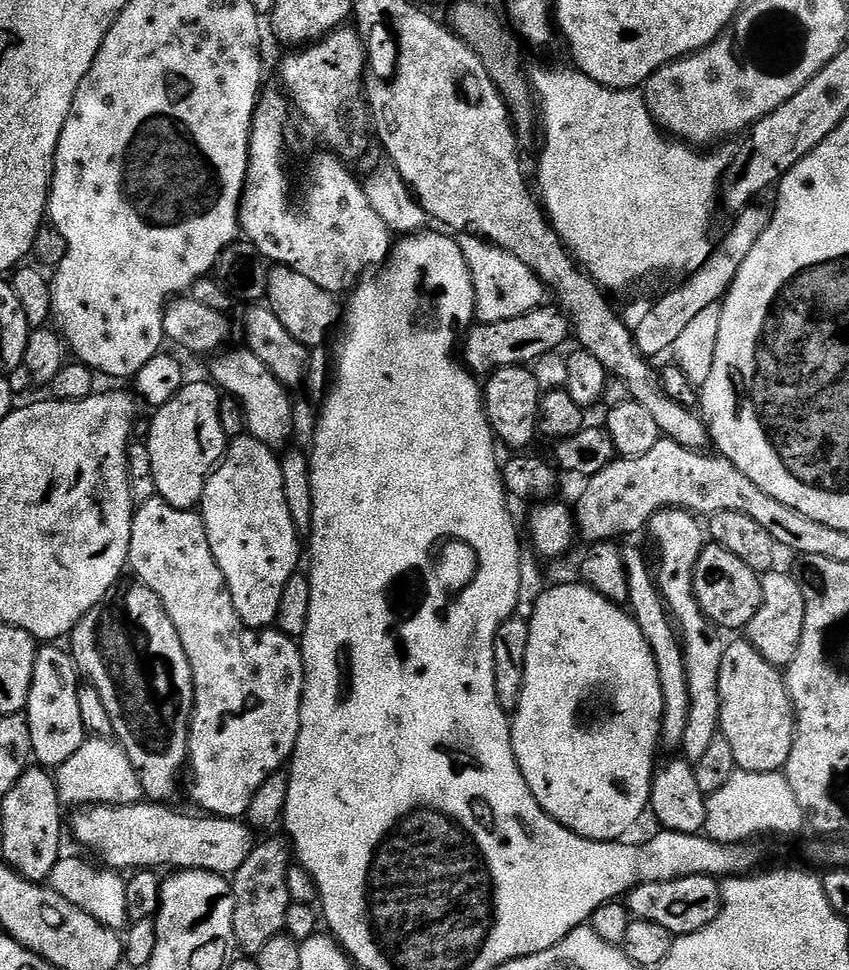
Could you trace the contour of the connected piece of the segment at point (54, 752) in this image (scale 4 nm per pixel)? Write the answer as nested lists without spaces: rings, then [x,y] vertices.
[[[44,646],[36,653],[34,678],[28,695],[26,715],[32,738],[32,755],[43,767],[55,770],[83,746],[86,739],[78,694],[82,687],[75,660],[60,646]]]

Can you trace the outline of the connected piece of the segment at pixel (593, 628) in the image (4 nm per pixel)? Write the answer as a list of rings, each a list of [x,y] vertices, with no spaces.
[[[583,582],[576,584],[560,584],[557,588],[545,587],[544,592],[534,606],[531,619],[528,620],[530,642],[526,646],[524,659],[524,689],[522,698],[518,702],[512,721],[512,745],[514,758],[520,767],[522,778],[526,778],[526,786],[538,798],[542,810],[552,816],[564,828],[578,834],[587,840],[602,840],[616,842],[624,836],[640,820],[643,812],[647,813],[652,798],[652,778],[656,774],[658,759],[656,760],[656,747],[662,744],[664,730],[664,699],[660,685],[660,671],[654,662],[652,643],[642,634],[640,624],[627,607],[607,600]]]

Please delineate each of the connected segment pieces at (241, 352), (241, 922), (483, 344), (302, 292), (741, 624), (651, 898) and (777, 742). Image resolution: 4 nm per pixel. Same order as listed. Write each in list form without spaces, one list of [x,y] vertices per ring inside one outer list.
[[[239,347],[233,352],[224,350],[211,357],[211,383],[215,384],[221,393],[239,402],[244,411],[247,435],[253,436],[267,448],[283,449],[283,444],[292,436],[292,400],[288,397],[289,389],[281,384],[278,378],[274,378],[274,374],[270,374],[270,370],[253,352],[249,352],[247,347]]]
[[[283,839],[264,840],[253,847],[252,853],[242,862],[242,866],[235,872],[231,881],[232,897],[236,903],[234,910],[234,934],[236,944],[244,947],[248,954],[259,952],[266,942],[270,942],[274,937],[284,932],[284,922],[286,920],[286,910],[294,903],[290,890],[288,889],[288,870],[290,867],[290,848]]]
[[[541,306],[526,314],[518,314],[518,318],[505,318],[503,322],[473,323],[462,340],[465,367],[475,375],[484,376],[499,368],[528,366],[566,343],[570,340],[568,318],[559,307],[548,307]]]
[[[275,265],[267,276],[266,304],[289,334],[307,348],[321,347],[334,322],[339,323],[344,314],[343,305],[335,301],[335,295],[315,286],[292,268]]]
[[[711,542],[705,543],[694,570],[694,594],[706,618],[721,630],[747,629],[754,614],[758,614],[758,606],[762,606],[762,586],[757,572],[746,566],[742,558],[730,554],[730,550]]]
[[[683,876],[677,880],[658,881],[656,884],[640,884],[626,897],[626,907],[637,920],[658,922],[666,926],[673,937],[689,936],[714,922],[720,913],[721,885],[714,876]]]
[[[747,639],[725,647],[722,670],[718,674],[720,691],[720,732],[734,750],[734,762],[742,772],[778,772],[790,758],[796,737],[796,712],[788,693],[786,676],[762,656]]]

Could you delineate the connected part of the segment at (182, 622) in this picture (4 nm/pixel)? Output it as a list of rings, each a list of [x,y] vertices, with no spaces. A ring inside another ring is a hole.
[[[153,498],[139,505],[132,514],[132,529],[130,530],[130,550],[128,551],[127,567],[133,572],[139,583],[145,584],[162,602],[166,614],[170,614],[170,622],[174,622],[174,630],[178,630],[178,638],[182,638],[182,650],[186,650],[186,658],[190,662],[190,670],[194,678],[194,706],[192,707],[192,725],[188,728],[188,764],[192,768],[192,800],[199,811],[221,818],[240,818],[245,815],[250,806],[250,798],[274,773],[281,771],[291,761],[292,751],[296,748],[300,733],[300,707],[304,697],[304,663],[300,653],[300,645],[291,636],[279,630],[257,630],[248,628],[238,618],[234,610],[234,602],[228,593],[228,583],[210,550],[210,542],[206,534],[204,518],[199,511],[187,508],[175,508],[170,502]]]

